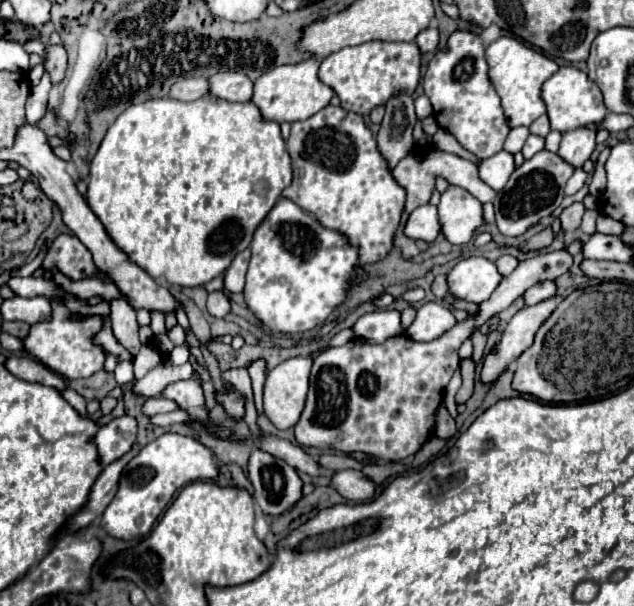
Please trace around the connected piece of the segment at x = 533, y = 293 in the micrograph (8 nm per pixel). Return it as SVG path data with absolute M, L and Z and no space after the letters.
M540 282L532 288L528 288L522 298L524 298L526 306L534 306L534 304L546 300L546 298L552 298L554 294L556 294L556 284L554 282Z

